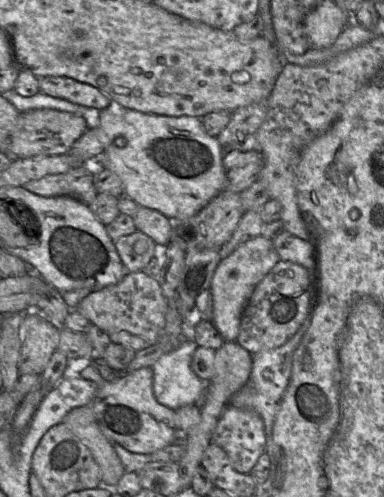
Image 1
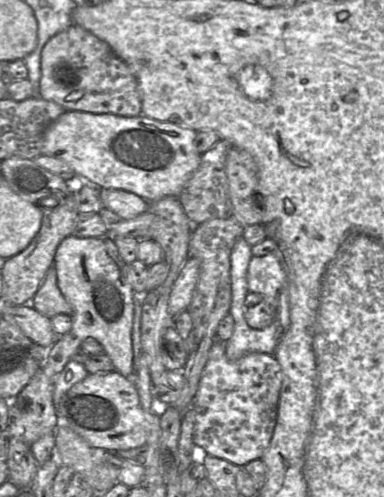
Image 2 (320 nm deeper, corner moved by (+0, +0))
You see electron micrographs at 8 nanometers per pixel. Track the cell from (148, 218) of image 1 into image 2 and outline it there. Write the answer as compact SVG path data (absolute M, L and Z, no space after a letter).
M101 189L100 198L104 208L117 214L121 220L131 220L145 213L149 202L138 195L119 189Z

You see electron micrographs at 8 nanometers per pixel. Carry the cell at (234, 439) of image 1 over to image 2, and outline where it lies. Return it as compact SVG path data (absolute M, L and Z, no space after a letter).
M216 339L210 348L208 360L193 399L195 411L193 441L207 454L244 467L255 459L261 459L272 439L278 415L281 369L273 354L248 353L236 361L231 361L225 353L226 342Z

